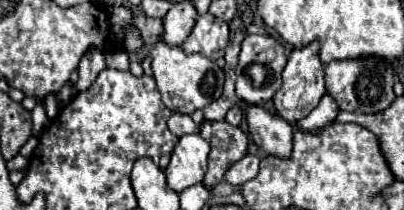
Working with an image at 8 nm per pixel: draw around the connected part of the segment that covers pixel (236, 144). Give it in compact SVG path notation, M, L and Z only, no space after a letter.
M203 120L199 124L199 134L209 142L209 170L205 174L205 184L215 186L223 180L227 168L247 154L247 136L241 128L225 122Z

